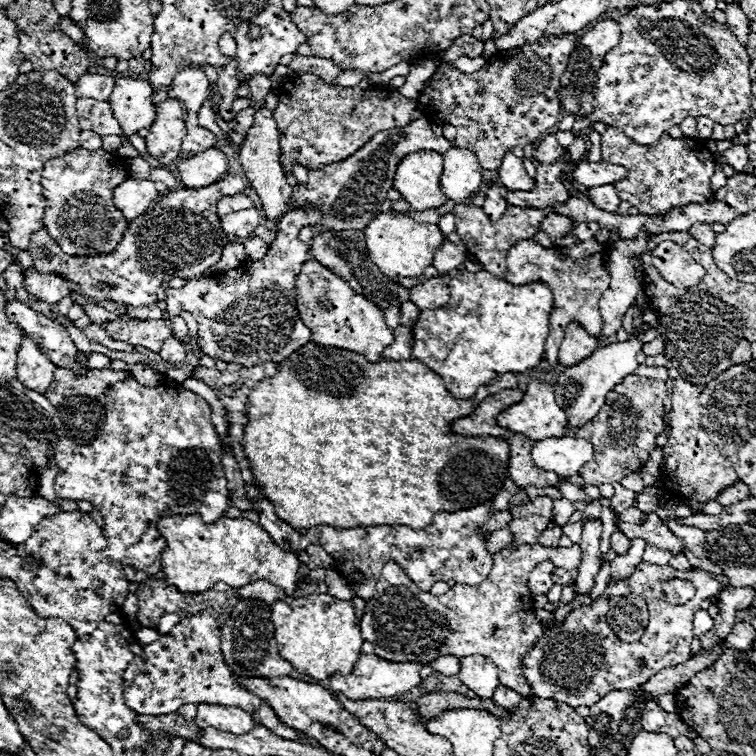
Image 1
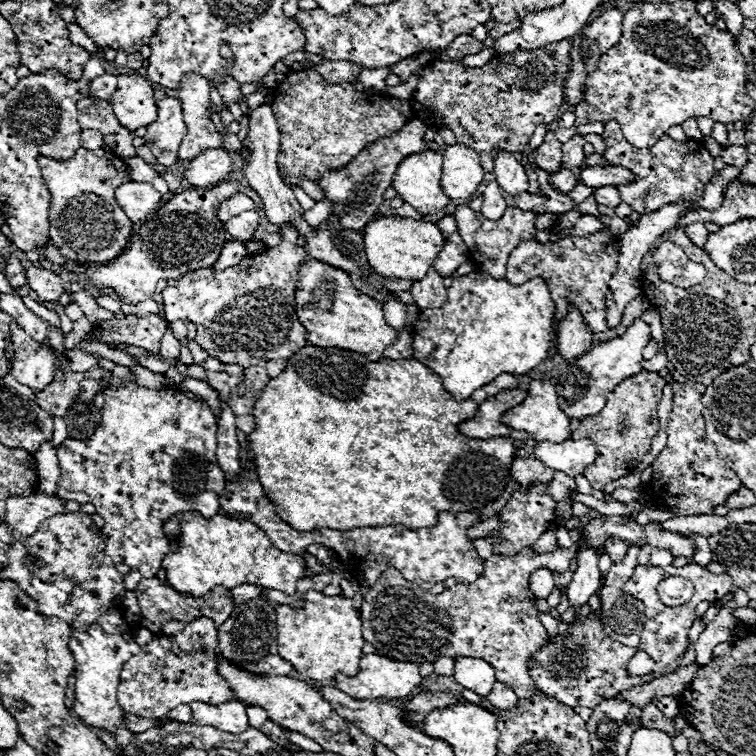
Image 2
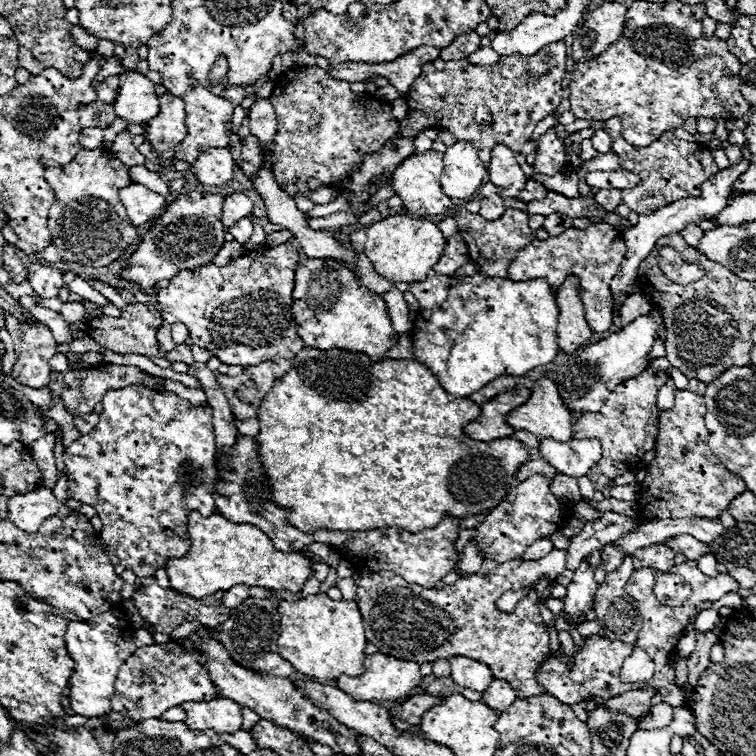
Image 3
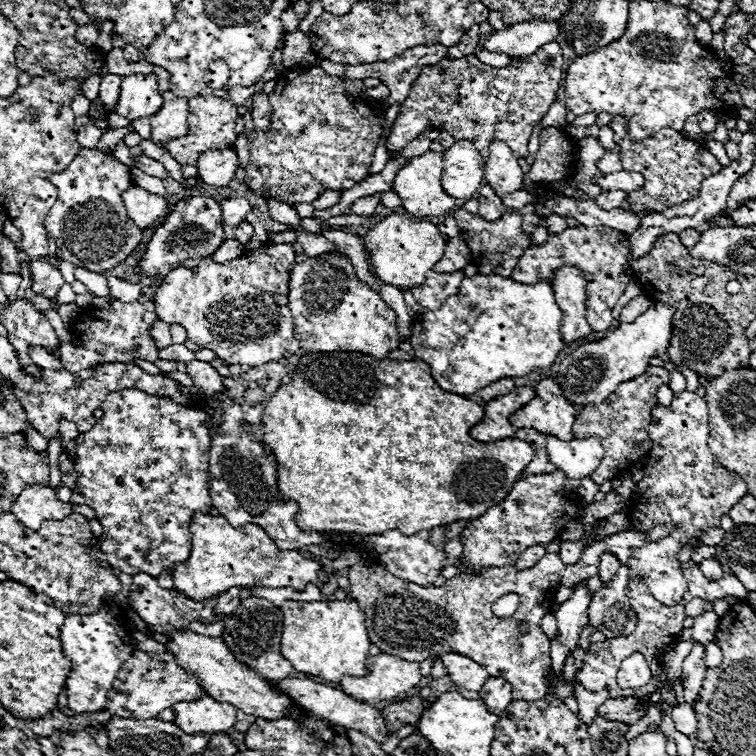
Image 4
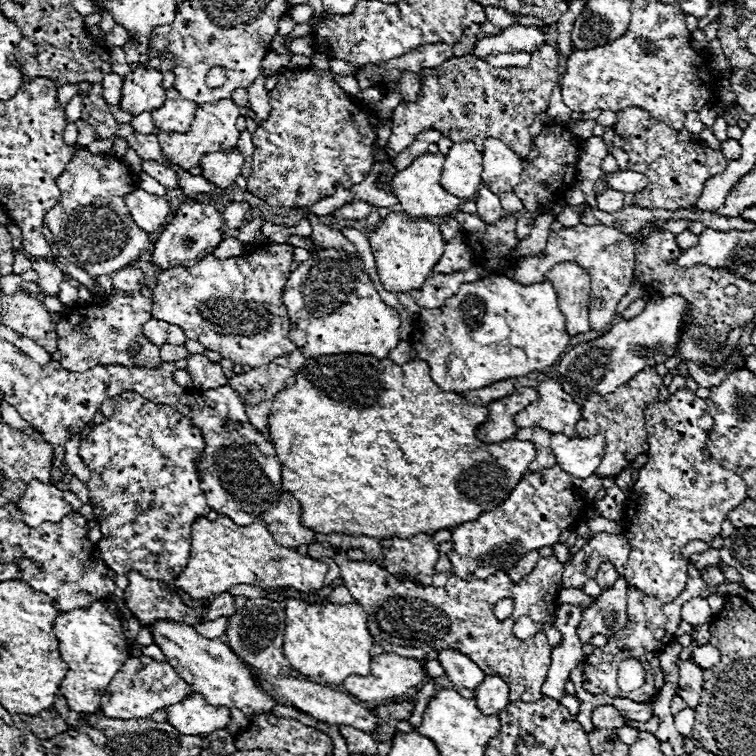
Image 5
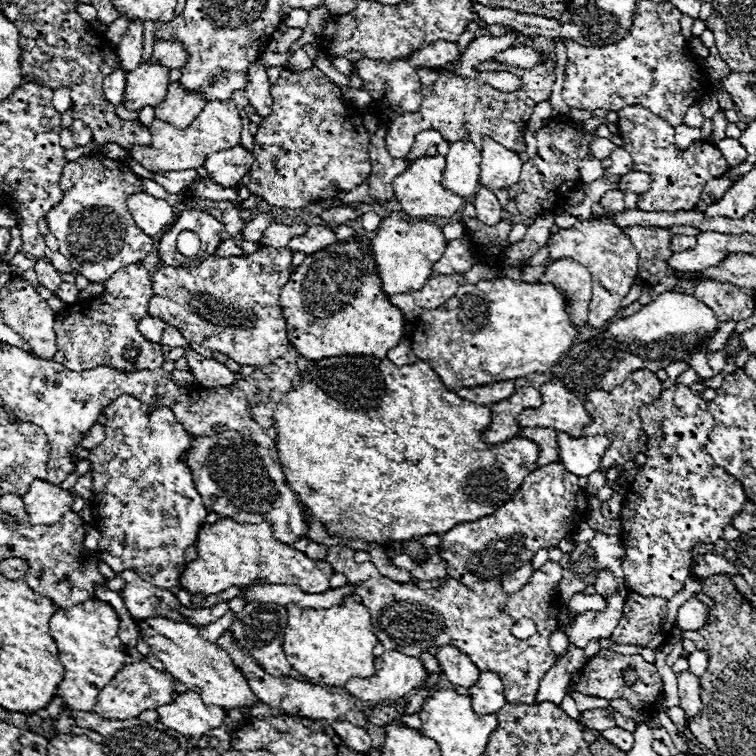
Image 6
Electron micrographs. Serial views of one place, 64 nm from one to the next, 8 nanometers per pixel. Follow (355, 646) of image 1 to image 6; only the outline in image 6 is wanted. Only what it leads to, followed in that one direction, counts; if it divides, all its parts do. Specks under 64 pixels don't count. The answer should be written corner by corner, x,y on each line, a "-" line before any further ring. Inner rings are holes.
288,604
288,628
284,636
284,654
294,670
310,678
312,684
344,686
348,678
368,678
374,670
374,646
376,636
372,634
370,612
358,604
342,604
332,608
300,608

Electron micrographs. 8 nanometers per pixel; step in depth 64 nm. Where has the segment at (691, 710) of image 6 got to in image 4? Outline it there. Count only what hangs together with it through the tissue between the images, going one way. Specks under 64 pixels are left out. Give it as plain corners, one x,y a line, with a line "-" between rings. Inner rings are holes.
696,642
692,652
682,662
682,674
684,674
684,700
688,704
694,704
698,698
698,692
702,688
702,680
706,674
706,646

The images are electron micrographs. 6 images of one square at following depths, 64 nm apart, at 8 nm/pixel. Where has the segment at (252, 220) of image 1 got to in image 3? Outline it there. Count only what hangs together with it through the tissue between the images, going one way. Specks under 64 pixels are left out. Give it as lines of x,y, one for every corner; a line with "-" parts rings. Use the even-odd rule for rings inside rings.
250,216
240,218
236,224
232,224
232,228
228,228
228,232
234,236
234,240
236,240
236,242
246,244
246,242
248,242
248,238
252,236
252,232
254,232
252,218
250,218

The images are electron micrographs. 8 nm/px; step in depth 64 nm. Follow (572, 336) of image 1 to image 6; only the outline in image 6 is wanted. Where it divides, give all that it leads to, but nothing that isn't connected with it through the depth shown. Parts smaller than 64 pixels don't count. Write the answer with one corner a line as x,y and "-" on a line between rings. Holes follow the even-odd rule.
572,258
556,260
546,268
540,282
554,284
566,298
566,310
572,324
584,328
588,324
588,304
592,296
590,272

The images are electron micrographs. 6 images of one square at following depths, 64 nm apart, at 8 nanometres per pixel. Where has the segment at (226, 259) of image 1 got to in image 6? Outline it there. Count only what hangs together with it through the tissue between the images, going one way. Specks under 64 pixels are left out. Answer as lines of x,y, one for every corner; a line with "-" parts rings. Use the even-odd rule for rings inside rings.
230,238
230,240
224,240
218,248
216,248
216,252
214,252
216,256
240,256
242,254
242,246
240,246
240,240
234,240
234,238

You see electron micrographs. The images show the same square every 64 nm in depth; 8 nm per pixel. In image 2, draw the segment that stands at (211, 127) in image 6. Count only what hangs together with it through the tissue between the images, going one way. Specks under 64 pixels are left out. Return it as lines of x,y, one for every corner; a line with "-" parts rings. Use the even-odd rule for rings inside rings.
184,74
176,90
165,90
182,103
187,134
180,144
178,156
192,160
208,148
222,148
222,138
210,120
210,84
202,74

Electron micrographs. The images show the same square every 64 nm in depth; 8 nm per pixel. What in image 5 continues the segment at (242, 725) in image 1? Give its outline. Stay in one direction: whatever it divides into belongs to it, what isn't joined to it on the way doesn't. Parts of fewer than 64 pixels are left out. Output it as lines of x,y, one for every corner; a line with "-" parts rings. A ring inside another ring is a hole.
192,694
178,702
176,706
168,706
168,724
176,726
182,734
210,734
212,730
228,728
230,724
230,708
212,706
204,696

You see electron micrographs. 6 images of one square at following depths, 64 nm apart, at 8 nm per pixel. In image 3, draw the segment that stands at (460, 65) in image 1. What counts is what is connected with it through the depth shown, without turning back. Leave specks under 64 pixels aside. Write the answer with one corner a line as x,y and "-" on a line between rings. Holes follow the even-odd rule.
480,46
474,54
468,56
468,62
470,64
476,64
476,66
486,66
486,64
496,64
500,60
500,56
490,48
490,46

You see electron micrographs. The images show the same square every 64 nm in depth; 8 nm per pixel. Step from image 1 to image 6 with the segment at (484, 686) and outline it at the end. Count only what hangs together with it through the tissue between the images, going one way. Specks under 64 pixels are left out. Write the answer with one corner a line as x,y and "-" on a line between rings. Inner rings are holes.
440,646
436,658
438,658
438,664
440,664
442,672
446,674
446,678
454,686
470,688
470,686
474,686
478,682
480,670
456,646

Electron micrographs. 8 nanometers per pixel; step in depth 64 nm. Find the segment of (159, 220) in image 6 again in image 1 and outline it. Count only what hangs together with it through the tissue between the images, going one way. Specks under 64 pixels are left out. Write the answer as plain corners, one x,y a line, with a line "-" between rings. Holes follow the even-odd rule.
128,178
128,182
122,182
120,186
116,186
112,200
116,202
116,208
128,220
134,220
136,216
144,214
158,196
160,194
154,182
140,180
140,178

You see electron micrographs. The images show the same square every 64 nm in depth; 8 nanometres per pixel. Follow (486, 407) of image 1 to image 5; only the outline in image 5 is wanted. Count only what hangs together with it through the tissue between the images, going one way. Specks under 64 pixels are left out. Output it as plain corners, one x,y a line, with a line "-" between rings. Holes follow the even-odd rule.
516,388
516,392
508,398
500,398
488,404
488,420
478,428
476,436
486,444
496,444
512,438
518,432
514,416
538,398
540,396
534,388

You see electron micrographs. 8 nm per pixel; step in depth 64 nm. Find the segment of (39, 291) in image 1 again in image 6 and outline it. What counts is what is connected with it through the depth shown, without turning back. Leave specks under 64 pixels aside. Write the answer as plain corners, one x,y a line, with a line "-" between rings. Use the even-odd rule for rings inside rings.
38,260
38,262
34,264
34,272
38,274
40,286
44,286
44,288
48,288
48,290
52,290
52,292
58,290
58,284
62,282
62,274
60,274
50,262

